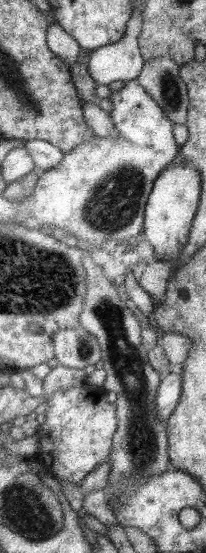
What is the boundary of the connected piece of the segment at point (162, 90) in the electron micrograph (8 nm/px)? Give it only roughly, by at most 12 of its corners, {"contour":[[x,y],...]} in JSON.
{"contour":[[164,54],[144,60],[135,81],[185,124],[189,103],[179,67]]}

